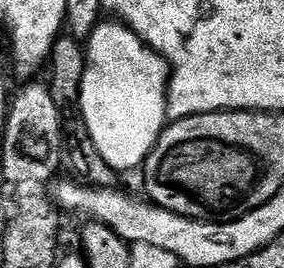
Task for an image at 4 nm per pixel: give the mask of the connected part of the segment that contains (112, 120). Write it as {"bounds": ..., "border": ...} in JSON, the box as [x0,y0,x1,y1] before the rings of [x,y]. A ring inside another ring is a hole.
{"bounds":[79,20,171,167],"border":[[[120,20],[102,21],[87,39],[87,61],[79,109],[87,132],[96,141],[98,152],[114,167],[140,167],[153,151],[153,145],[159,140],[162,130],[167,125],[170,77],[171,67],[165,61],[165,57],[152,50],[140,36]]]}

